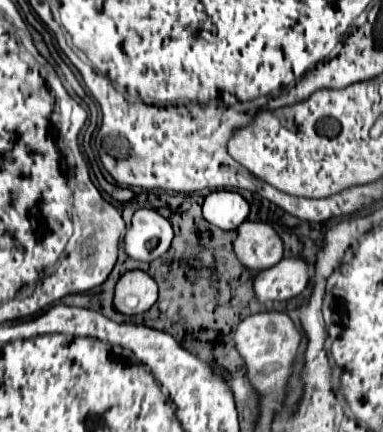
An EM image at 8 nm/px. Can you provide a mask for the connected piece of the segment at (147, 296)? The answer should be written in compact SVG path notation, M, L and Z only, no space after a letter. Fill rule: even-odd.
M142 270L126 272L114 292L114 308L122 314L142 314L152 308L158 298L156 282Z

